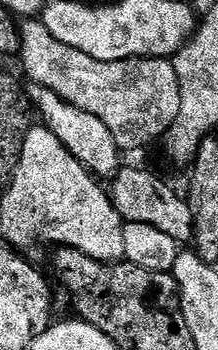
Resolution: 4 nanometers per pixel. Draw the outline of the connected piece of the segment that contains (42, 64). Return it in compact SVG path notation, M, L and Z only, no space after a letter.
M34 17L21 23L21 54L19 62L25 66L26 73L33 78L32 82L36 86L51 89L51 93L55 93L65 103L75 105L75 109L83 109L83 113L91 113L91 117L99 117L99 121L103 121L103 125L107 125L107 129L111 129L113 140L116 141L122 152L129 153L129 151L139 150L140 147L149 147L156 139L164 140L173 127L173 122L179 117L179 105L181 104L179 77L175 73L175 69L169 59L124 59L122 63L95 61L95 57L87 57L87 53L79 53L79 49L71 49L71 45L63 45L63 41L55 41L55 37L51 37L51 33L47 33L47 25L43 25L40 18Z

